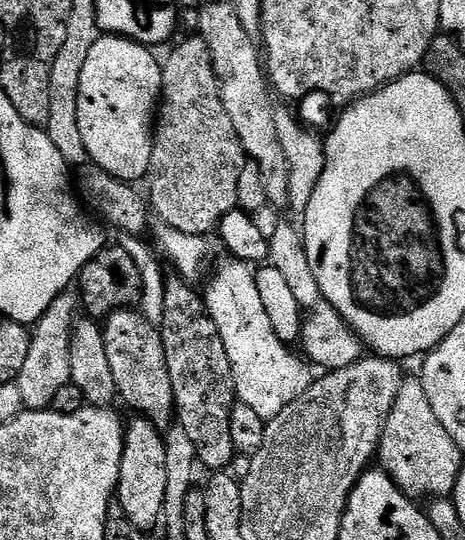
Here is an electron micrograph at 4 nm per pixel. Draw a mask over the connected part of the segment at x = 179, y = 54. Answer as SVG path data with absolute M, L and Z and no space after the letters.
M193 36L189 42L184 42L172 55L162 62L164 68L164 92L162 101L158 107L158 121L154 126L154 141L152 144L152 168L150 171L150 183L152 182L152 194L150 193L150 202L154 207L155 213L160 213L160 218L164 221L163 225L169 230L177 230L178 232L186 232L187 234L199 234L208 236L208 233L215 231L219 227L220 222L229 212L240 206L240 193L238 192L238 182L242 180L242 172L244 171L244 163L246 155L244 153L244 145L240 142L239 135L234 130L234 124L230 120L230 116L224 107L224 101L220 98L220 81L216 78L216 68L212 63L212 56L208 51L208 45L204 43L203 38Z

